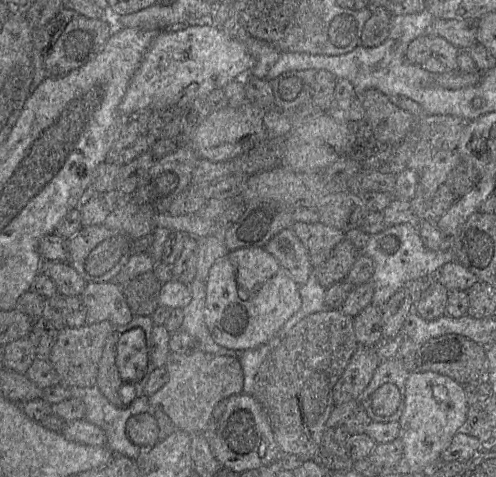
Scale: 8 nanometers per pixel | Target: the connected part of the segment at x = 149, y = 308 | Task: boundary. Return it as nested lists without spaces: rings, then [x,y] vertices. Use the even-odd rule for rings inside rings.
[[[153,272],[140,274],[120,286],[133,315],[151,317],[159,306],[162,286]]]

